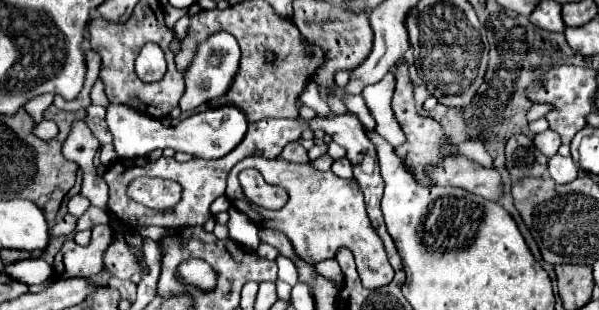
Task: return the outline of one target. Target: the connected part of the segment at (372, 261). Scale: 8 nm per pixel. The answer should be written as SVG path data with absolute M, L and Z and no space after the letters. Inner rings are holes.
M249 156L249 158L243 158L241 162L237 162L237 166L233 166L233 170L227 176L227 182L229 182L229 188L227 188L225 196L229 198L229 202L237 210L247 214L251 222L255 222L255 224L259 222L259 226L263 226L263 228L283 232L291 240L293 250L297 252L297 256L301 260L315 264L321 260L335 258L339 248L347 248L355 256L357 272L361 276L361 282L365 284L365 288L371 288L371 290L381 288L393 280L393 268L387 260L381 238L377 236L377 232L373 230L373 226L367 218L363 194L355 180L343 180L343 178L335 176L333 172L315 170L311 162L291 164L281 158L265 160L261 156ZM253 166L257 170L261 170L263 178L269 184L281 186L287 190L289 200L281 210L275 210L275 212L265 210L265 208L253 204L251 200L247 200L247 196L241 192L241 184L237 184L237 176L241 170L253 168Z

